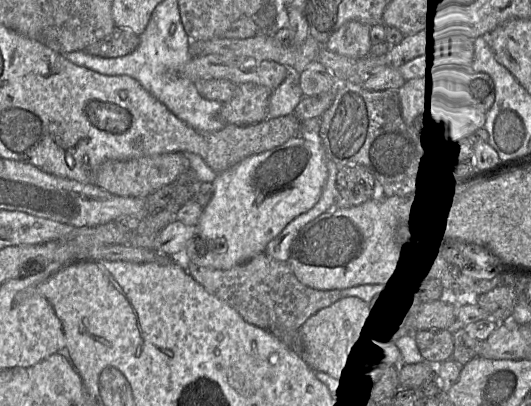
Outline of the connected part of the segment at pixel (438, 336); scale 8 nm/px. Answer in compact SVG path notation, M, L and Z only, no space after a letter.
M429 330L413 335L416 346L425 361L441 364L451 359L454 341L451 330Z

